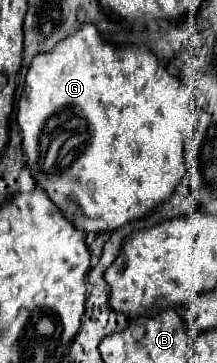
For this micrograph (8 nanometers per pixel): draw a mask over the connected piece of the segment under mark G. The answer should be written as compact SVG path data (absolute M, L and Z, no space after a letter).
M83 24L73 36L69 36L67 40L57 44L51 52L39 54L31 62L29 72L27 72L27 82L23 88L23 96L19 100L17 120L19 120L19 126L23 130L25 166L31 170L31 176L33 176L37 188L45 190L49 194L49 198L57 204L57 208L61 208L61 212L65 212L65 216L69 216L73 210L73 214L77 214L77 216L73 216L71 220L77 228L81 228L83 232L101 234L101 232L117 230L127 222L143 218L143 214L147 210L155 208L157 204L161 204L163 200L167 200L173 194L175 186L179 184L181 176L185 174L185 148L183 148L183 144L195 132L197 102L193 100L193 92L189 90L189 86L184 84L181 78L171 76L165 68L161 68L161 64L153 52L149 52L147 48L137 48L137 46L127 46L127 48L111 46L99 36L99 32L93 24Z

